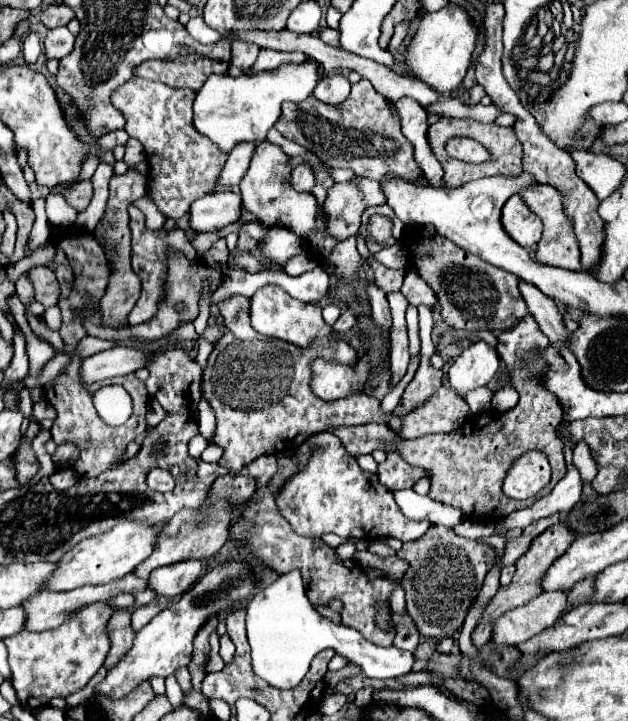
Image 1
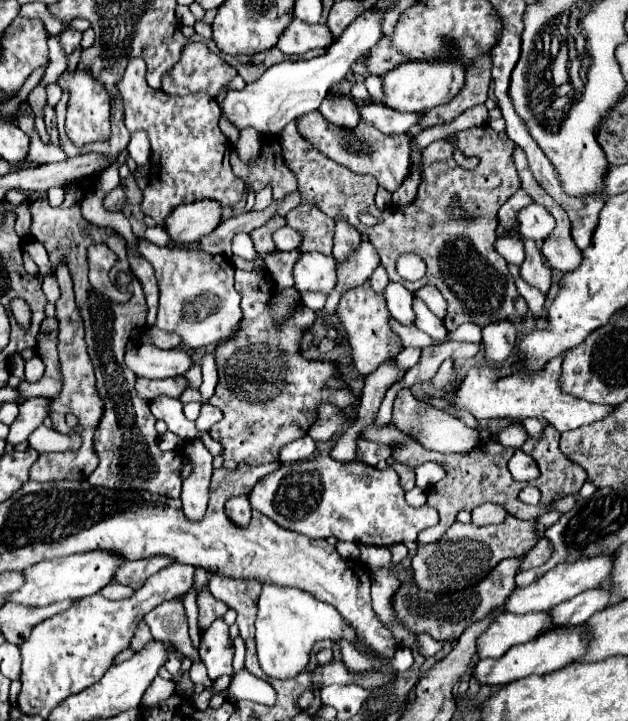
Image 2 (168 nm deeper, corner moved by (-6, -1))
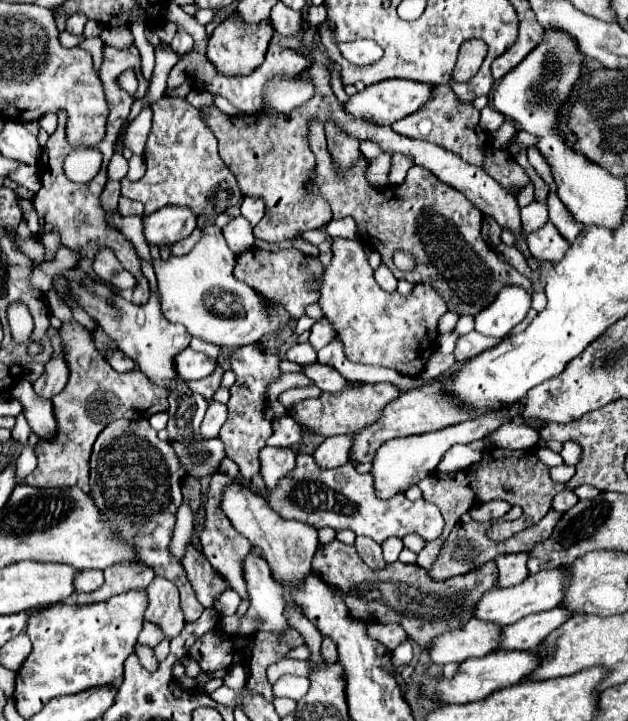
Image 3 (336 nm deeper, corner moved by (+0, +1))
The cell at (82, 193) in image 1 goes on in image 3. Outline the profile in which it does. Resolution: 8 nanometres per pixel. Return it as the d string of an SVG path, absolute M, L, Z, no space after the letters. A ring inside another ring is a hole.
M120 198L120 204L118 204L118 212L122 216L132 216L132 214L142 214L144 206L142 202L136 202L136 200L130 200L130 198Z

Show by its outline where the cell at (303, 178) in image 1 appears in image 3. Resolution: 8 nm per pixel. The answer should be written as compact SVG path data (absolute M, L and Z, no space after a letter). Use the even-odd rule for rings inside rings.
M198 226L198 228L196 228L196 230L186 238L186 240L180 240L180 242L172 244L172 246L170 246L170 248L172 248L172 254L176 254L176 256L178 256L178 254L186 254L186 252L188 252L188 250L190 250L198 240L200 240L200 236L202 236L200 232L202 232L202 228Z

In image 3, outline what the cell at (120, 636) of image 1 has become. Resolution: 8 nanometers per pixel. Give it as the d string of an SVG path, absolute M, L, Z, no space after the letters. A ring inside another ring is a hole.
M144 622L144 628L142 628L140 636L138 636L138 644L154 648L154 646L160 644L162 640L164 640L162 630L158 630L158 626L154 626L154 624L150 624L150 622Z

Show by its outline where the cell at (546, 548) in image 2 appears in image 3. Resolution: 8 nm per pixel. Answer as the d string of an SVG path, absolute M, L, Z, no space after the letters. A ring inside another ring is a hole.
M504 554L502 558L496 558L498 564L498 586L514 586L520 584L528 576L528 554Z

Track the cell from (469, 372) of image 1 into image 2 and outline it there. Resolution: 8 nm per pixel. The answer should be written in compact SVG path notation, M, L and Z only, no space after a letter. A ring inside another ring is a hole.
M498 320L496 324L488 324L482 328L486 362L498 364L506 360L516 344L516 328L512 320Z

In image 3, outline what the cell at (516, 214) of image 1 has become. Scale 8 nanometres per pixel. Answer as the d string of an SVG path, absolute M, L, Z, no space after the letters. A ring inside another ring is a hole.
M532 202L532 204L528 204L526 208L520 210L520 216L522 216L524 234L534 232L534 230L538 230L542 224L548 222L548 210L546 210L546 204L542 204L542 202Z

